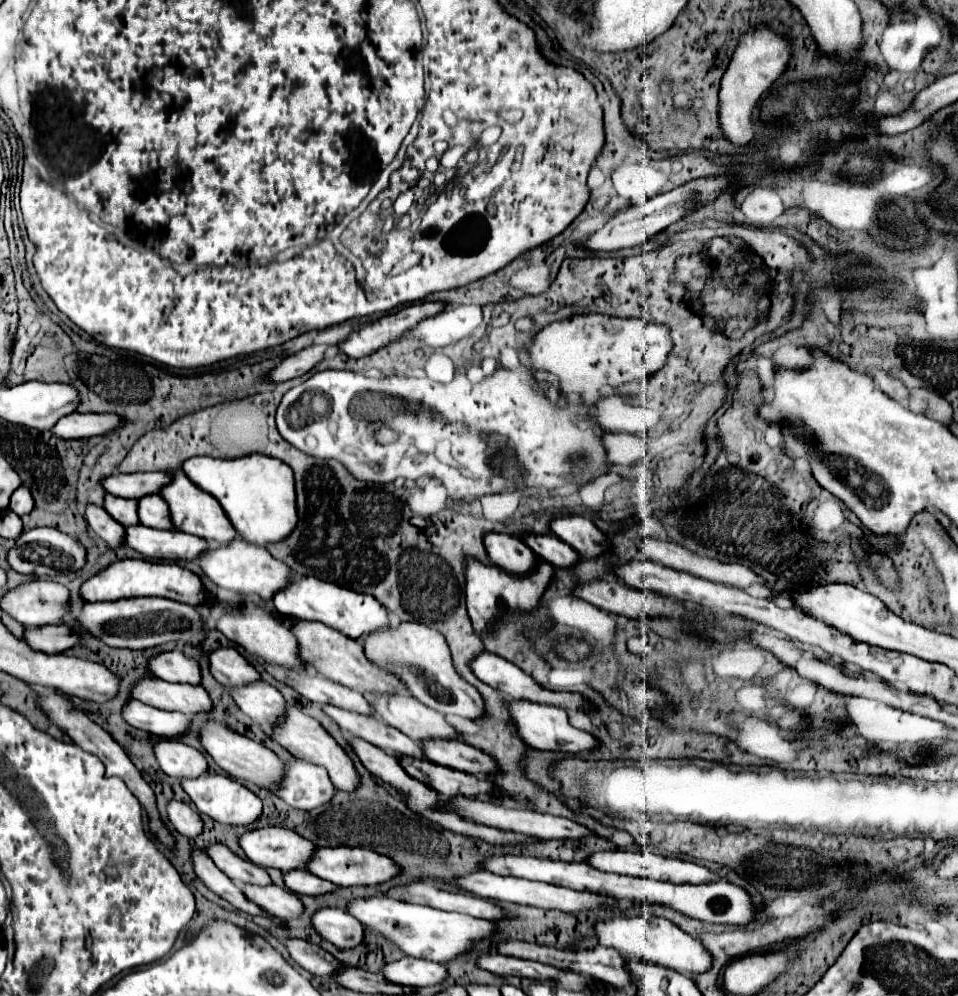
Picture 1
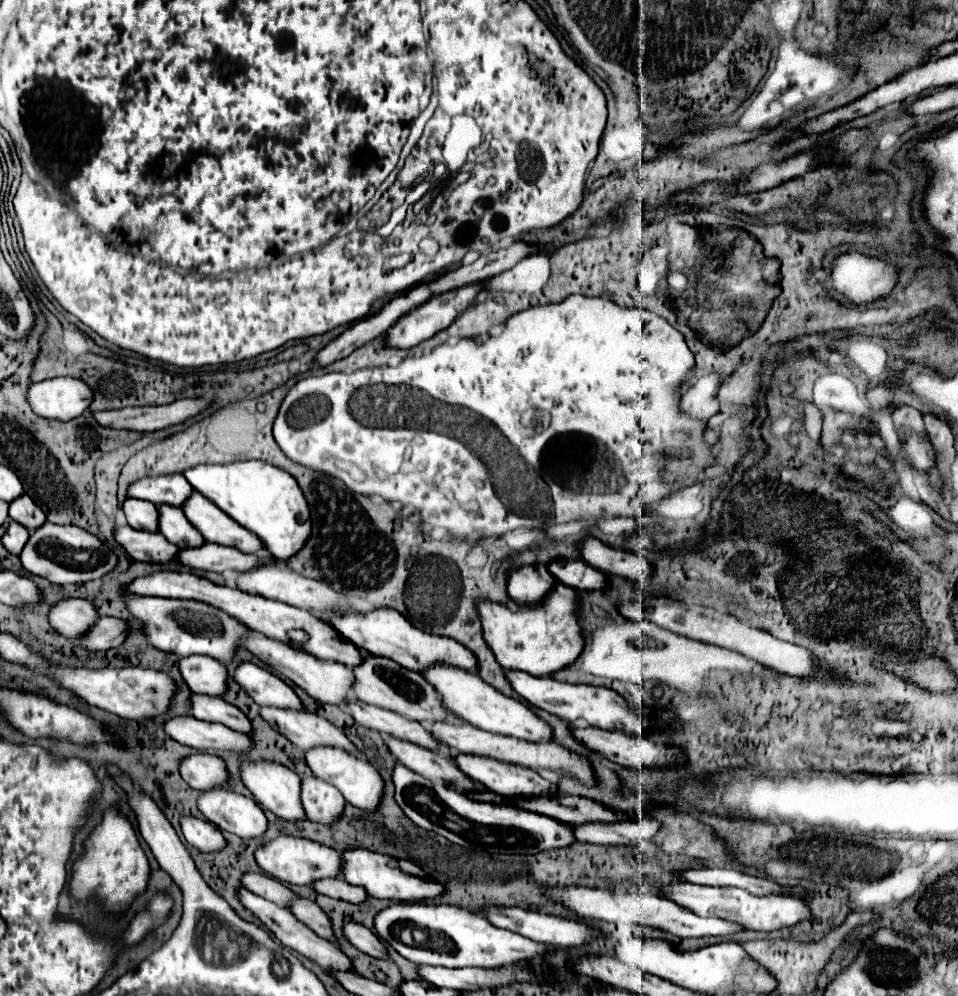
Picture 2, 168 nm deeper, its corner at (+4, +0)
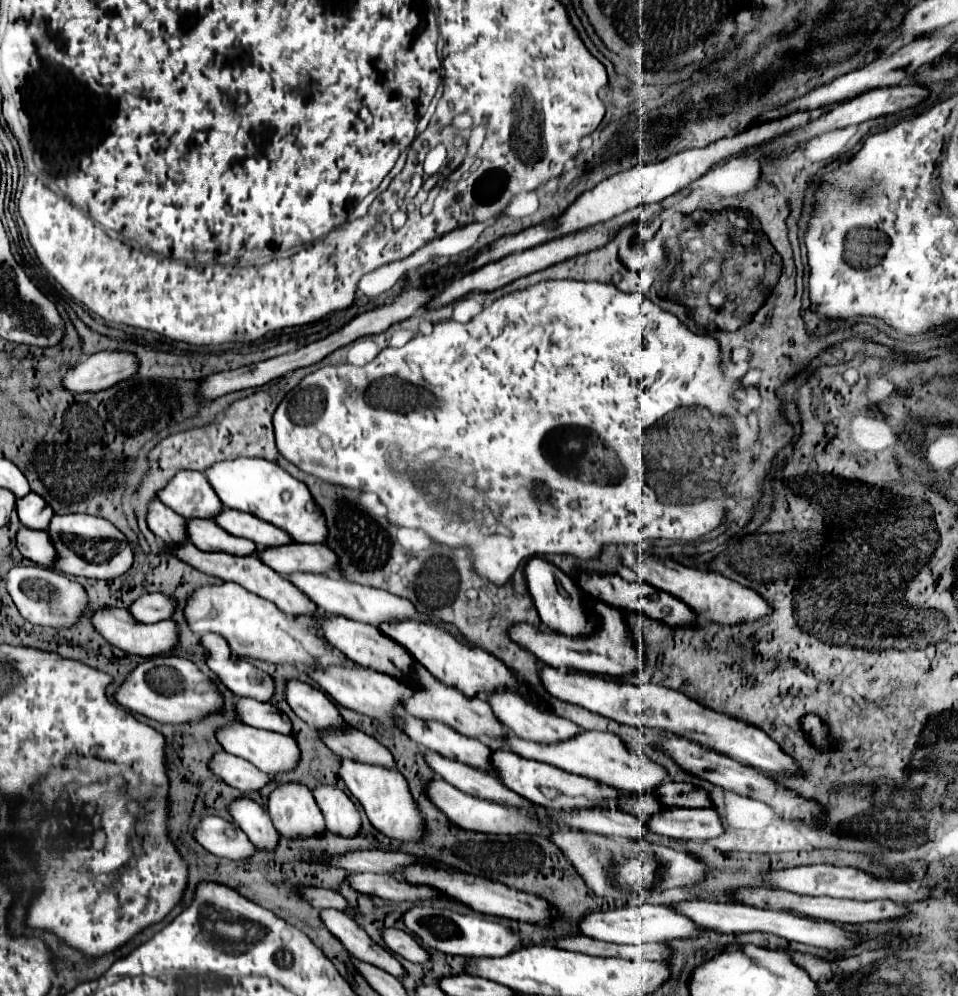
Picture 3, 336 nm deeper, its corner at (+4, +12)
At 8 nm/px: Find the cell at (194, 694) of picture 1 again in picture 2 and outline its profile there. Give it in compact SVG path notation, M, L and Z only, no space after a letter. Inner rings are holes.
M193 694L189 710L191 710L191 716L195 716L197 720L219 722L219 724L225 724L225 726L229 726L237 732L243 732L243 734L251 732L251 722L247 720L247 716L239 708L227 704L219 696Z

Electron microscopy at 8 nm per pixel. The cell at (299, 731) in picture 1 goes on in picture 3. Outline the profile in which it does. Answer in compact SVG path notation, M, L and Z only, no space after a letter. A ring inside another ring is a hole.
M341 760L341 780L351 790L351 794L361 802L369 822L387 838L399 842L419 842L427 836L425 816L421 814L419 804L409 792L407 780L397 770L385 770L381 766L369 766L353 760Z

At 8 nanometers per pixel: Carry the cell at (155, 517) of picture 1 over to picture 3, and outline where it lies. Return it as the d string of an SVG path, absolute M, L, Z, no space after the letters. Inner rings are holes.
M187 520L189 540L205 552L225 552L233 556L255 556L257 544L237 538L217 526L213 520Z

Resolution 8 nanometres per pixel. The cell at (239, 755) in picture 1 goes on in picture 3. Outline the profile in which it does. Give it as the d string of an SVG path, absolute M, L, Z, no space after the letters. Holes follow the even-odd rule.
M297 782L277 784L269 796L267 814L275 830L291 842L325 834L325 820L311 790Z

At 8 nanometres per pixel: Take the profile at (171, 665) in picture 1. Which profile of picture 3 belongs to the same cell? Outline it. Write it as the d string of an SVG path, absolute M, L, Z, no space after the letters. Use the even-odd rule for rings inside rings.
M207 632L203 634L203 646L207 648L207 666L219 676L219 680L235 694L253 698L259 702L269 702L275 692L273 678L249 664L247 660L239 660L221 634Z

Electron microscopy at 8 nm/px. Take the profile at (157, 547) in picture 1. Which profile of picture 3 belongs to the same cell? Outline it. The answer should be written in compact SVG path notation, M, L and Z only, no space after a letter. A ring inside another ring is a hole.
M287 544L281 548L263 548L257 556L269 564L275 572L285 576L295 572L313 572L313 574L339 574L339 558L325 544Z

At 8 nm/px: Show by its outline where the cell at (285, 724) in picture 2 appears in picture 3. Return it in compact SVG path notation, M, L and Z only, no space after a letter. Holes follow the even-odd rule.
M351 728L349 732L325 732L321 734L321 738L341 758L383 768L395 768L393 754L381 742L361 730Z

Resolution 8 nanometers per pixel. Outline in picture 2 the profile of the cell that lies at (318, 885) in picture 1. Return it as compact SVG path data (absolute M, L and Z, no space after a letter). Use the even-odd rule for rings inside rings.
M321 878L321 880L311 882L309 886L317 894L323 894L323 896L329 896L335 900L345 900L345 902L353 902L353 904L367 900L367 894L363 888L345 884L345 880L341 880L341 878Z

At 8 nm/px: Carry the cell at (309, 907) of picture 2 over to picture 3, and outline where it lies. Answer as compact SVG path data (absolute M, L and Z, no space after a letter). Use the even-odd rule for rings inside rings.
M323 910L321 918L325 926L343 942L343 946L361 962L375 964L377 968L389 972L391 976L403 980L407 970L401 966L401 962L383 946L375 944L369 934L347 914L337 910Z

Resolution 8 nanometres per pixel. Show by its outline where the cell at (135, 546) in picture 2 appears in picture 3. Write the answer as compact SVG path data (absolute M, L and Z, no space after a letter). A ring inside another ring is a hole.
M185 542L183 546L179 546L177 550L167 550L167 552L173 552L177 558L181 558L183 562L191 564L193 568L209 574L209 576L215 576L215 578L221 578L225 582L235 582L243 588L247 588L249 592L257 594L257 596L263 596L271 602L277 604L277 608L281 608L285 614L289 616L307 616L307 618L321 618L323 614L319 612L319 608L315 606L313 600L309 600L293 582L289 582L285 576L277 574L273 568L269 568L267 564L263 564L261 560L257 560L257 556L229 556L229 554L223 554L223 552L201 552L199 548L195 548L191 542Z

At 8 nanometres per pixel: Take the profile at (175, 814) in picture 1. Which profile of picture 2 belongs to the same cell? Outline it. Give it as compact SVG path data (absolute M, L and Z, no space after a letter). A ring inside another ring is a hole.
M183 816L181 830L183 830L185 840L201 852L215 852L217 848L221 848L221 844L225 844L225 838L221 836L219 828L201 818Z

